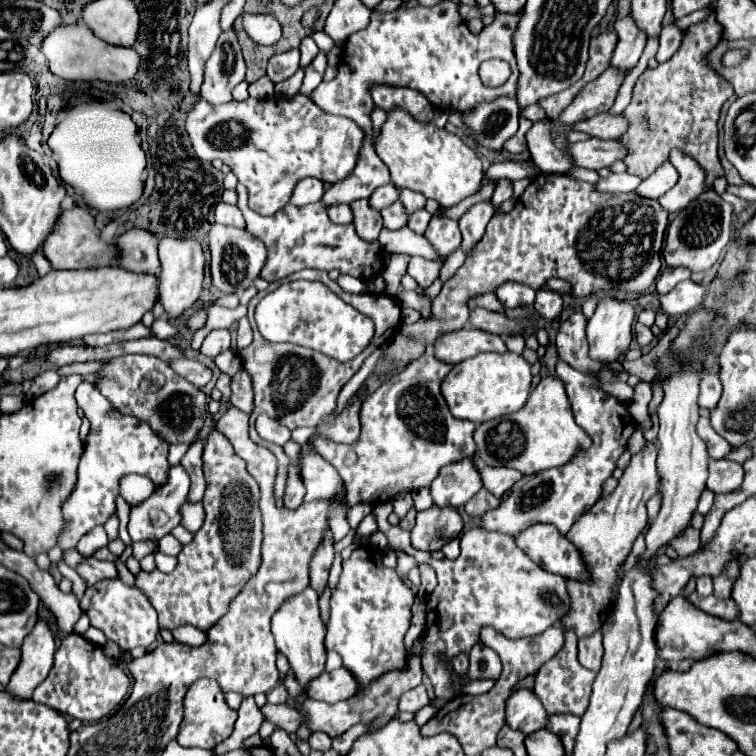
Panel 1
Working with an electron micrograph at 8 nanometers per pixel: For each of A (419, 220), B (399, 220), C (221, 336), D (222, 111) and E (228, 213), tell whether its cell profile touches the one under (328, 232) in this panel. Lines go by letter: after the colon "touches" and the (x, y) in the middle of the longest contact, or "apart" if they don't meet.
A: apart
B: apart
C: apart
D: touches (253, 209)
E: touches (244, 219)

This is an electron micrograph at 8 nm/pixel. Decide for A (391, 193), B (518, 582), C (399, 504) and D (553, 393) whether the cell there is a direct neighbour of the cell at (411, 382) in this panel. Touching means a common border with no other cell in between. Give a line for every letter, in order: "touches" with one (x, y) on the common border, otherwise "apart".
A: apart
B: touches (382, 502)
C: touches (401, 492)
D: touches (474, 442)

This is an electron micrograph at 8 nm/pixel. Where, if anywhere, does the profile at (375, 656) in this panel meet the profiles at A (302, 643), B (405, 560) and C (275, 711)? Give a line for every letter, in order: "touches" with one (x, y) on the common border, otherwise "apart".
A: touches (324, 637)
B: touches (398, 575)
C: touches (384, 673)

